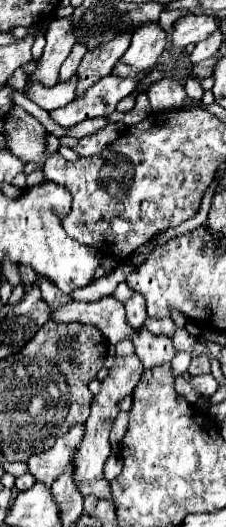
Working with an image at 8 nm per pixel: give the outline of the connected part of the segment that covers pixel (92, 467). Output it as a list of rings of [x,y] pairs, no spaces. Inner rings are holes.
[[[136,355],[116,357],[114,367],[110,369],[108,377],[102,381],[100,393],[94,395],[92,413],[90,413],[90,417],[86,421],[86,435],[84,435],[82,445],[80,445],[80,451],[76,455],[76,477],[74,477],[74,481],[78,483],[78,489],[82,491],[82,495],[96,495],[100,499],[106,499],[106,501],[112,501],[114,503],[114,497],[110,493],[110,483],[104,477],[104,463],[106,463],[106,459],[110,455],[108,433],[110,433],[110,427],[112,427],[114,417],[120,411],[118,409],[118,401],[134,391],[134,387],[140,381],[140,377],[142,377],[142,363],[140,363],[140,359]]]

